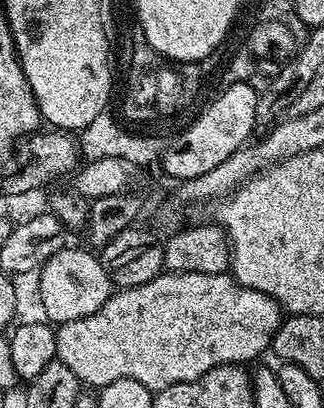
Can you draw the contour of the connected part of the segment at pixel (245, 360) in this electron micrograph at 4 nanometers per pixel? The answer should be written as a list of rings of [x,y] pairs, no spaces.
[[[163,272],[148,280],[148,284],[115,289],[96,313],[61,323],[56,330],[57,361],[68,364],[79,383],[94,386],[90,388],[131,378],[157,392],[172,384],[196,380],[217,366],[250,364],[253,358],[271,349],[274,334],[283,321],[284,311],[276,300],[252,288],[244,288],[229,273]]]

